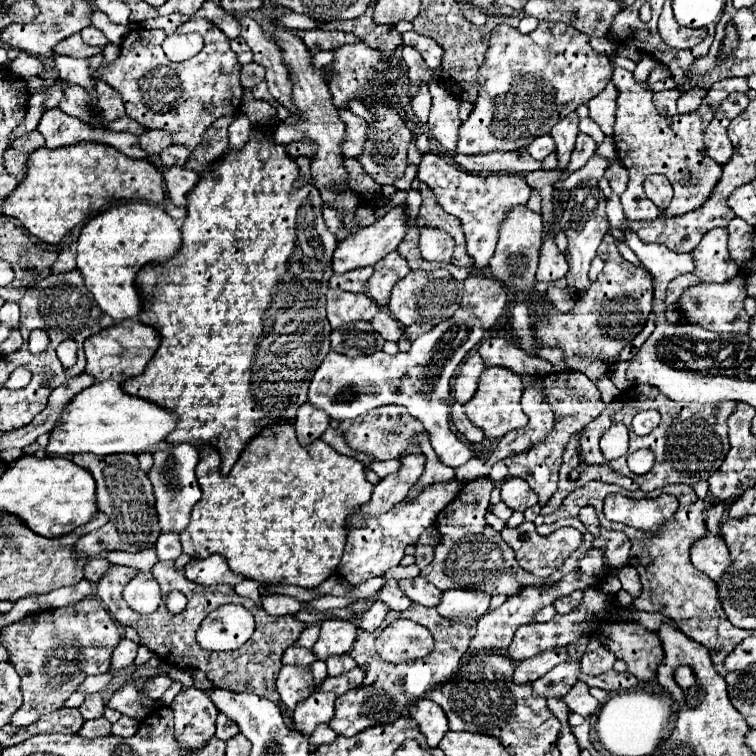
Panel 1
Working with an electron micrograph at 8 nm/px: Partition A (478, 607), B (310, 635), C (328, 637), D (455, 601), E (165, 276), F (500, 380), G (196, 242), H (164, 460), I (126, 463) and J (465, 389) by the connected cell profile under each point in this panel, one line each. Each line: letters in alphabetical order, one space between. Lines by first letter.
A D
B
C
E G
F
H
I
J

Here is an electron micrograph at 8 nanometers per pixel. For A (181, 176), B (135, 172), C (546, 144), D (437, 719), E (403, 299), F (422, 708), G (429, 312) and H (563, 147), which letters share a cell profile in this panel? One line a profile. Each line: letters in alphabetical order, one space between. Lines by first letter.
A
B
C
D F
E G
H

